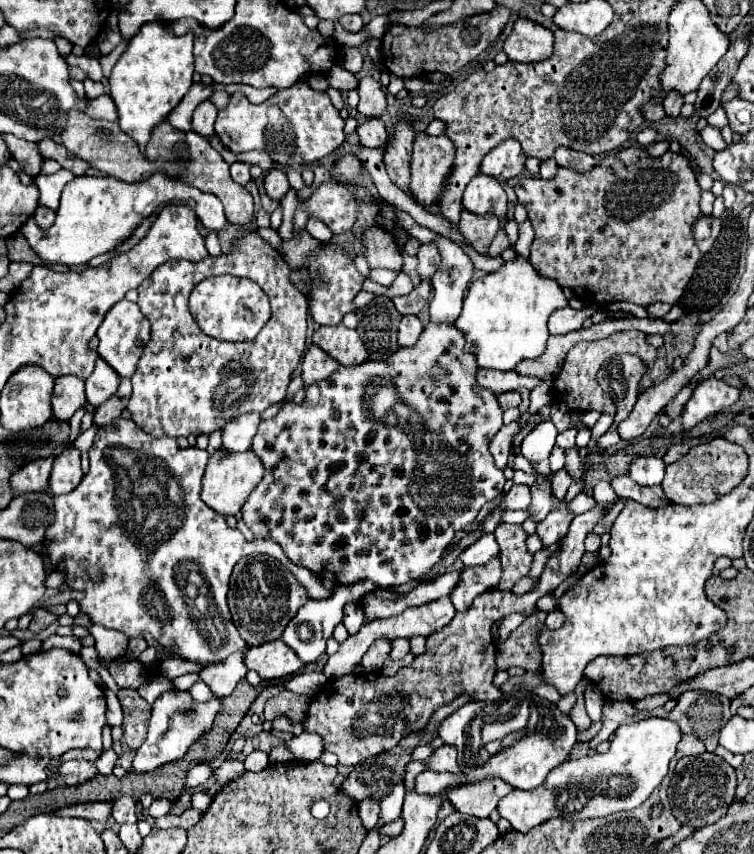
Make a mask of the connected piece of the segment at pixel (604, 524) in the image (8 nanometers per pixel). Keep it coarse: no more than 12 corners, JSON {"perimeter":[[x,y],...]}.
{"perimeter":[[618,499],[608,515],[594,525],[594,533],[602,535],[612,529],[618,513],[622,511],[624,499]]}

